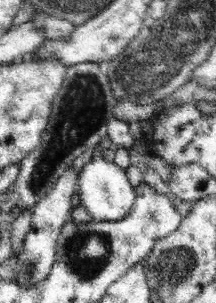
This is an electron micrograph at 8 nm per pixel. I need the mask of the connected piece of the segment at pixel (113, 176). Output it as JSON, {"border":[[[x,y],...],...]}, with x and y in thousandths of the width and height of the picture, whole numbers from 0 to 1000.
{"border":[[[468,512],[440,515],[370,558],[352,627],[370,640],[375,677],[440,729],[519,733],[588,716],[630,650],[630,620],[579,581],[579,561],[532,535],[491,531]]]}

